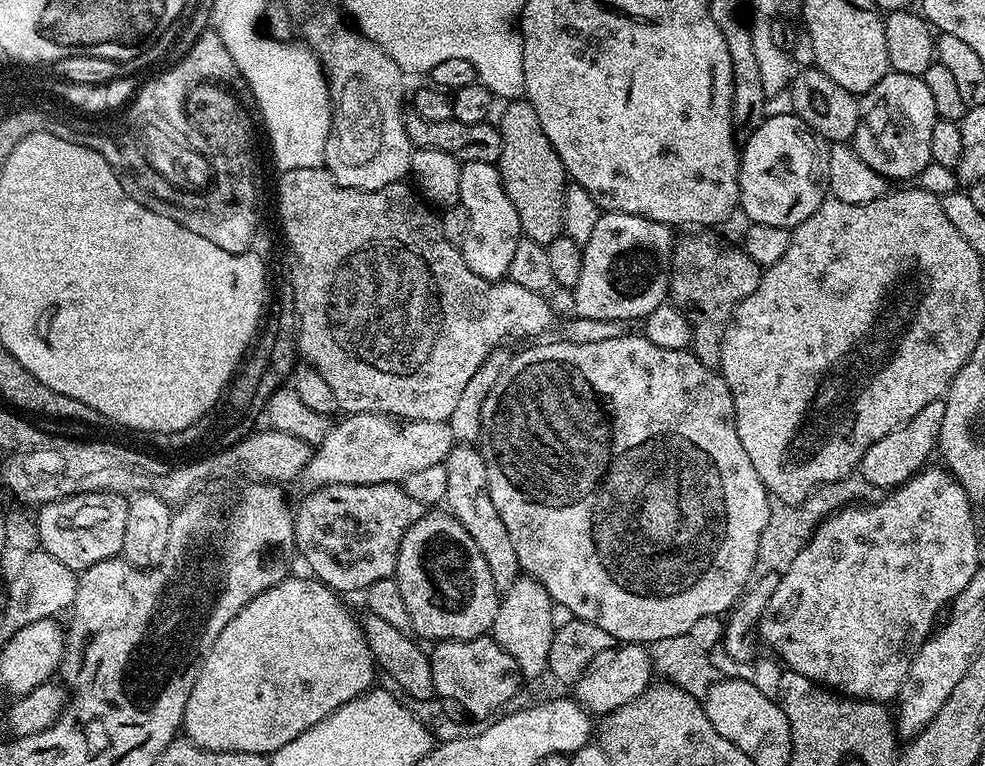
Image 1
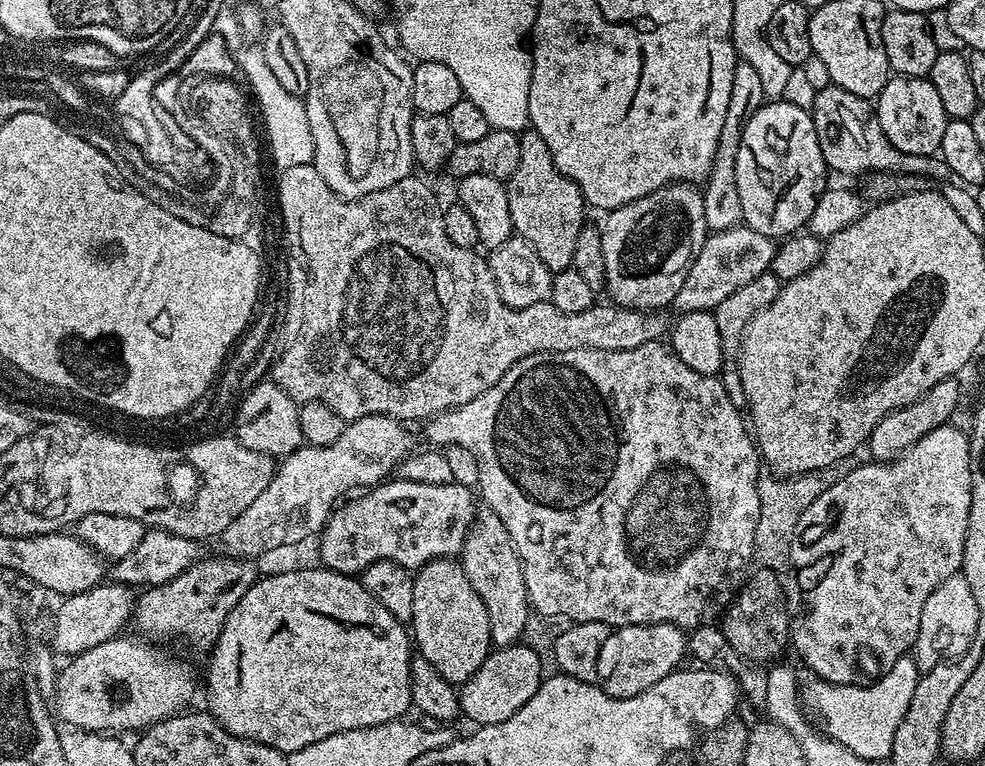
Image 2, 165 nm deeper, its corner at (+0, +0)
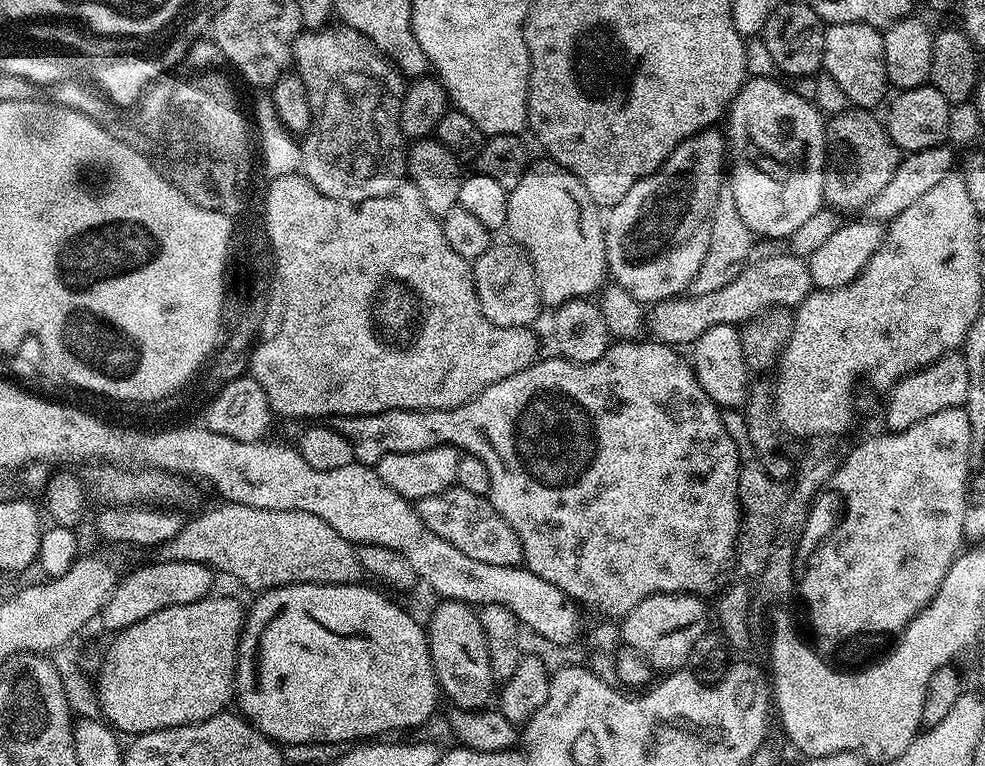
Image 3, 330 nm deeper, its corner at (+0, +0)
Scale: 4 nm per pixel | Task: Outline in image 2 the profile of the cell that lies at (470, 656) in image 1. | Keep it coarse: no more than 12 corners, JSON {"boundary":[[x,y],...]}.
{"boundary":[[530,645],[493,647],[459,685],[476,726],[518,714],[545,679]]}

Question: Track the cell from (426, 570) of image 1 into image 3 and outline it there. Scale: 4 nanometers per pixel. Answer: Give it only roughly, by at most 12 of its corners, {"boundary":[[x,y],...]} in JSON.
{"boundary":[[441,599],[430,658],[453,708],[487,708],[490,650],[477,609]]}

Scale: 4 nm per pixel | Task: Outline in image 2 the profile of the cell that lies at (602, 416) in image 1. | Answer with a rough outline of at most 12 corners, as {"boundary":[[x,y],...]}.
{"boundary":[[667,343],[439,412],[535,615],[713,623],[762,457]]}

